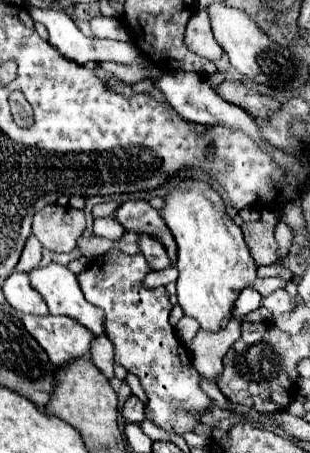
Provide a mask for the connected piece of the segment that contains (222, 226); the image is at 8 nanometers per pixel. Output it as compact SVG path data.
M183 179L175 189L165 195L165 205L161 213L179 245L179 305L183 307L185 315L197 319L203 329L221 329L221 321L225 321L225 317L229 315L243 287L253 285L262 297L285 287L287 281L279 277L257 277L257 266L249 255L241 227L235 225L235 221L227 215L221 195L209 183Z

